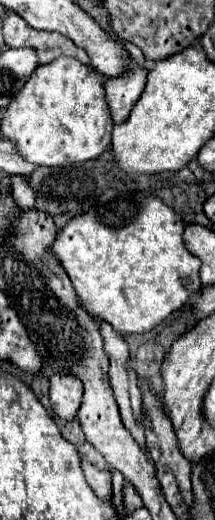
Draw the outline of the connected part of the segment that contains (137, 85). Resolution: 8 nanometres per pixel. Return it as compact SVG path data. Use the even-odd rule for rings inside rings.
M129 56L125 72L117 78L105 80L105 96L115 124L121 124L127 120L131 108L135 106L137 98L141 96L141 90L147 84L147 74L149 70L137 66L137 62Z

